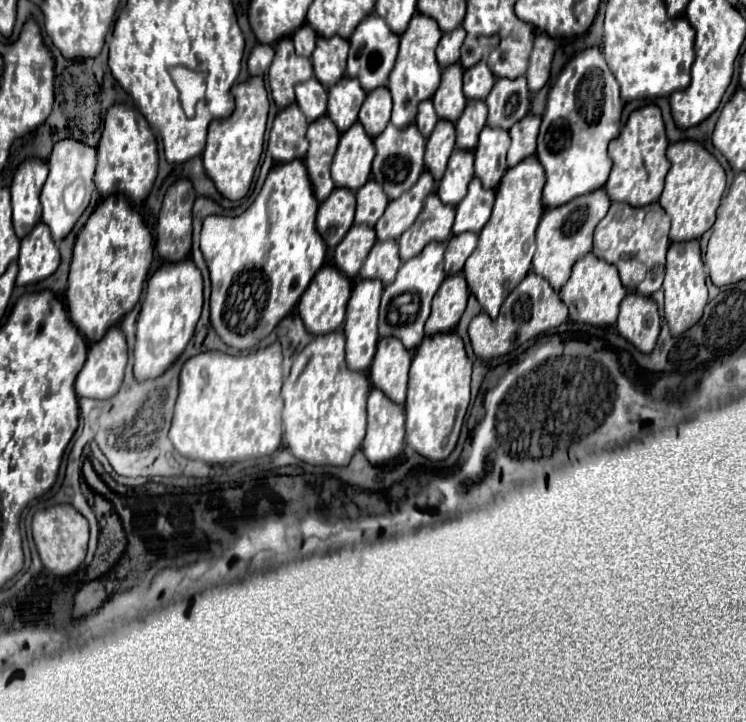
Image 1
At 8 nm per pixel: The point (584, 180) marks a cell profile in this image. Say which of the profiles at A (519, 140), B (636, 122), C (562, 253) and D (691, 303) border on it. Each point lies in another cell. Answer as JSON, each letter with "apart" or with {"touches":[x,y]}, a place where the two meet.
{"A":{"touches":[538,135]},"B":{"touches":[609,157]},"C":{"touches":[574,198]},"D":"apart"}

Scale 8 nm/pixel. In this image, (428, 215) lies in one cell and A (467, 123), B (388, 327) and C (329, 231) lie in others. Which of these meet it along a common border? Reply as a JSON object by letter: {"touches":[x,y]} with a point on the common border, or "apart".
{"A":"apart","B":{"touches":[423,248]},"C":"apart"}

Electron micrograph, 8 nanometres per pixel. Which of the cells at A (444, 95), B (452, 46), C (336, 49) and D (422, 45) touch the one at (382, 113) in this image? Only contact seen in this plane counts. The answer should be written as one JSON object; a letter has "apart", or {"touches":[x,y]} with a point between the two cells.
{"A":"apart","B":"apart","C":"apart","D":{"touches":[392,102]}}

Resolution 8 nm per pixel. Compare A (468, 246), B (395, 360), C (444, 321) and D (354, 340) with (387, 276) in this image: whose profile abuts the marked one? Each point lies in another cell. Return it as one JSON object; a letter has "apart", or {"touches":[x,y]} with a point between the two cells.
{"A":"apart","B":"apart","C":"apart","D":{"touches":[373,278]}}

